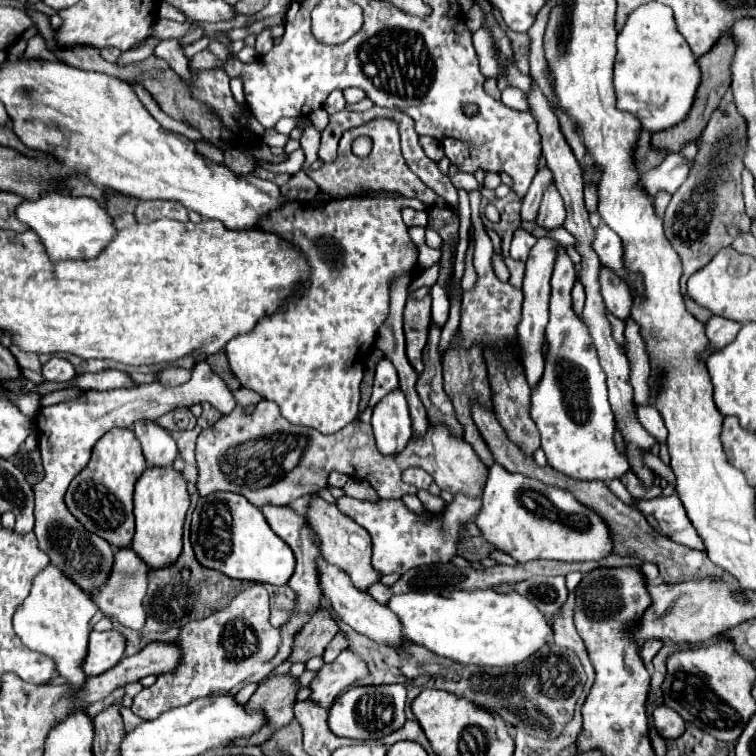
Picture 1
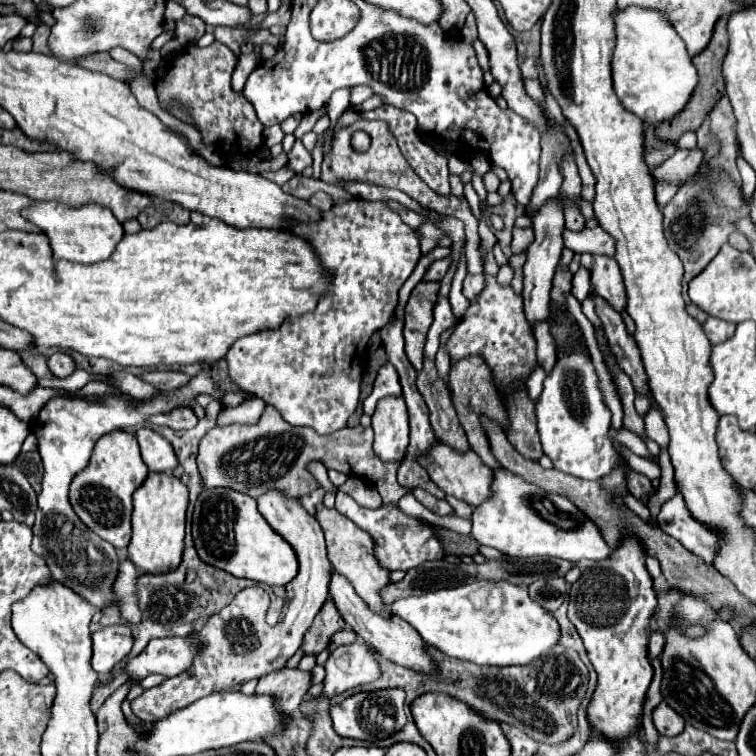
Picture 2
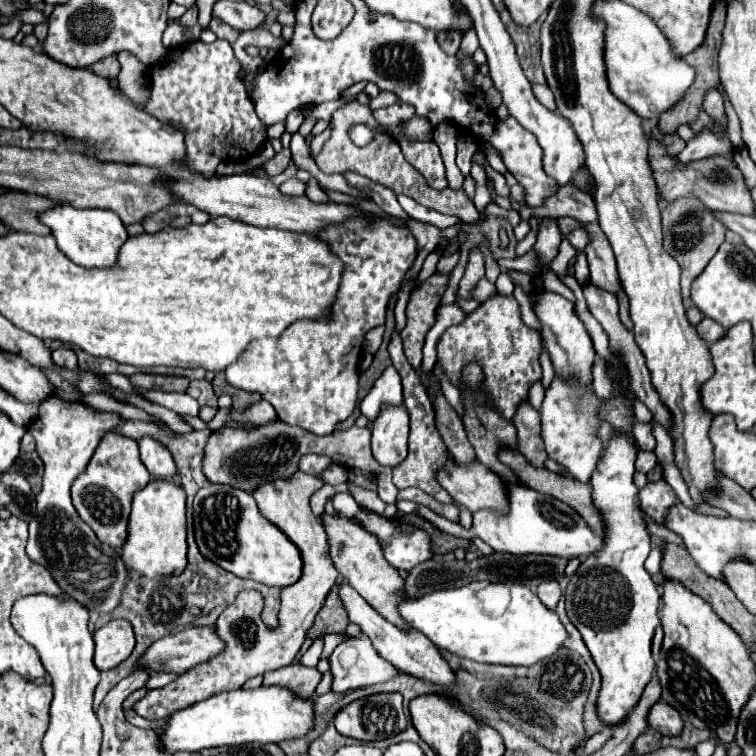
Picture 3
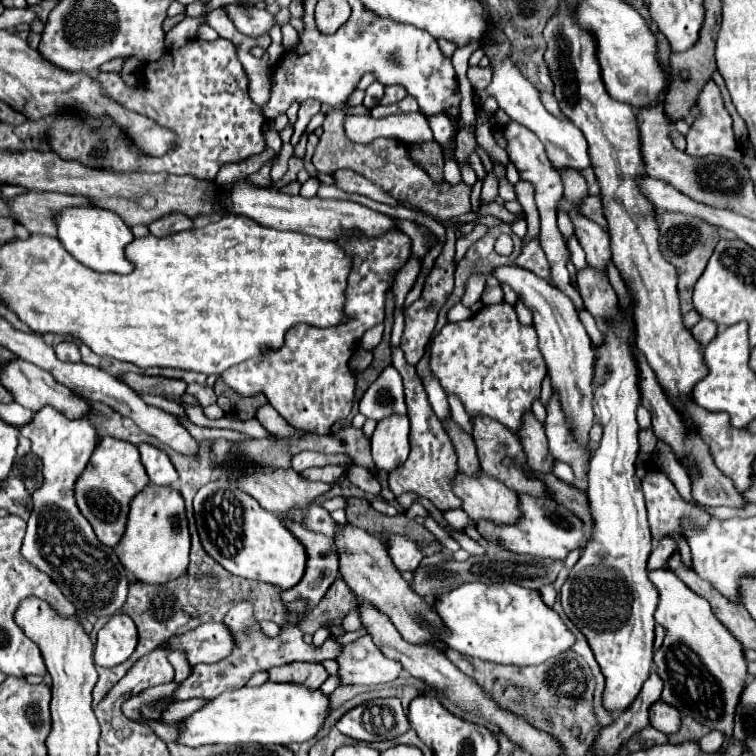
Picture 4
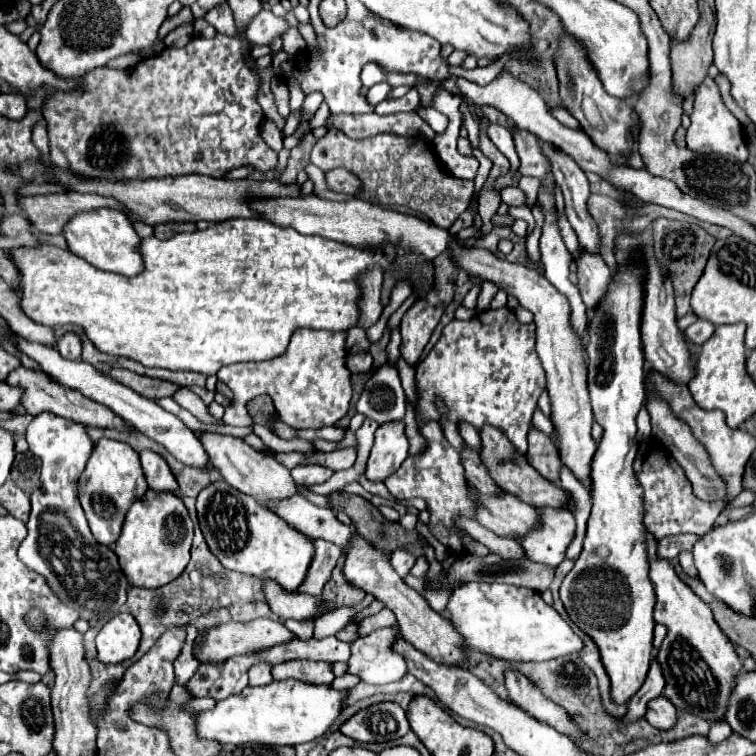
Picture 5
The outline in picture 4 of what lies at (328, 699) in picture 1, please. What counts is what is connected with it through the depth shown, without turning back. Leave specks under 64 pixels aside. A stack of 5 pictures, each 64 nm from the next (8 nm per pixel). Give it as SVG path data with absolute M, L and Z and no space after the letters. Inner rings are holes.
M368 634L350 644L344 644L336 662L340 686L390 684L400 676L402 670L400 662L392 662L390 658L386 658Z

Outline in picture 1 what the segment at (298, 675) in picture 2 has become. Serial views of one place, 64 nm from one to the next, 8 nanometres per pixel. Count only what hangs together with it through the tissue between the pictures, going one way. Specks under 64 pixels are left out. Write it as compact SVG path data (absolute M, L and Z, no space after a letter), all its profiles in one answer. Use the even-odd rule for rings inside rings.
M290 674L274 676L268 682L260 684L258 690L252 694L252 698L246 702L246 706L248 710L264 710L268 722L260 728L258 734L250 734L248 738L238 738L228 746L260 746L262 742L270 740L276 730L280 730L294 718L292 708L296 692L298 692L296 678L292 678Z

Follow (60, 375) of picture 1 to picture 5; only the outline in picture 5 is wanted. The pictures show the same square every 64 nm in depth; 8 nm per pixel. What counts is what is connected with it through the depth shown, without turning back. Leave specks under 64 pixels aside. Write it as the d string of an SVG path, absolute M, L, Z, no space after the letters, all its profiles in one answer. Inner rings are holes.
M72 332L64 334L60 340L58 340L58 352L62 358L66 360L78 360L80 358L80 350L82 350L82 344L80 344L80 338Z

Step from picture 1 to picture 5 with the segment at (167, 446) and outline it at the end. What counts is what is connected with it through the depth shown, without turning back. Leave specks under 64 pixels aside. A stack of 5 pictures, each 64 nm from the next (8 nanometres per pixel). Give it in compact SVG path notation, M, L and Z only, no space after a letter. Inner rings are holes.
M142 450L140 452L140 460L142 460L142 468L144 468L144 474L146 474L146 480L148 480L148 486L152 490L164 490L164 492L176 492L178 484L176 484L176 478L168 466L168 462L152 452L152 450Z

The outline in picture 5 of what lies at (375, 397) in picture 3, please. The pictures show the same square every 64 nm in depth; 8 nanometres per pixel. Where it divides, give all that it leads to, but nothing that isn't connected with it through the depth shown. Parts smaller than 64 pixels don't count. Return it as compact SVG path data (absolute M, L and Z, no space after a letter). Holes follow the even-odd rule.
M384 364L366 382L366 388L356 404L356 410L378 424L402 420L406 414L406 394L402 390L398 370Z

